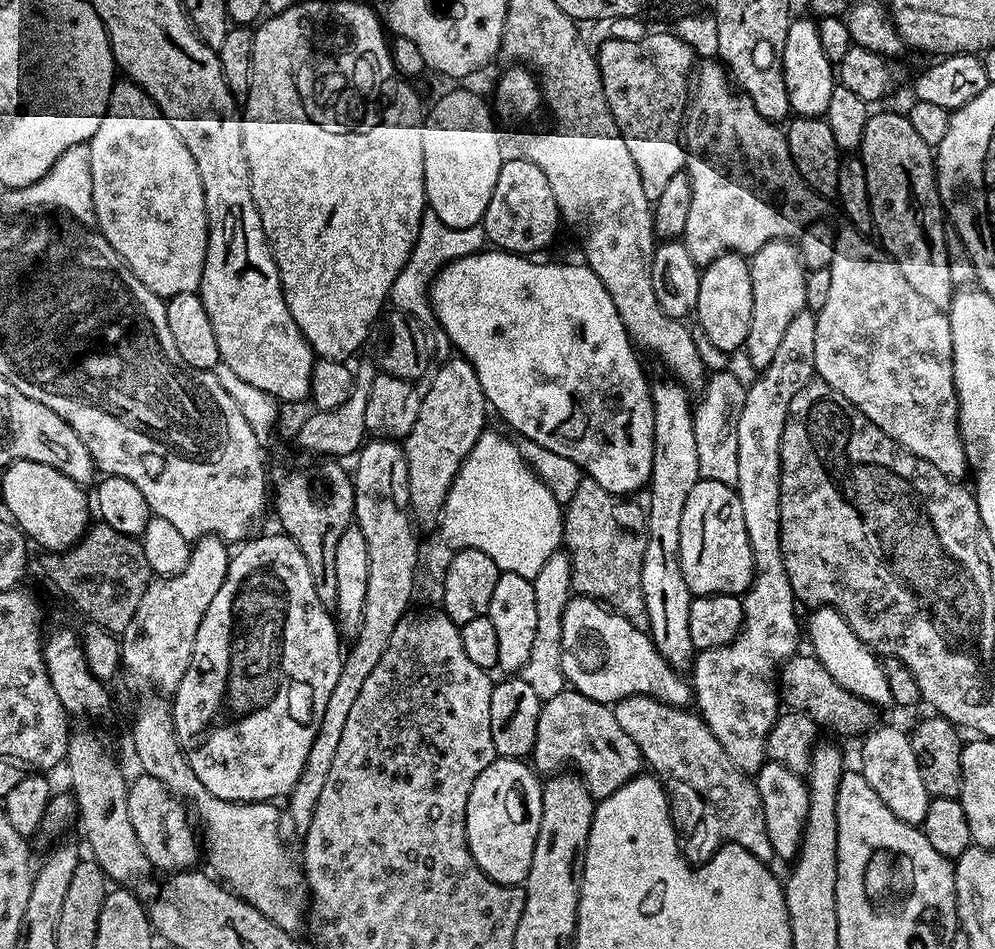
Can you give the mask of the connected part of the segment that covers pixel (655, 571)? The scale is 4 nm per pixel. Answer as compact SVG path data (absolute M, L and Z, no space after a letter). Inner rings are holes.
M663 378L651 385L652 409L654 410L654 458L652 459L652 478L647 485L648 500L646 511L646 554L642 558L642 594L646 602L648 615L648 635L651 636L658 654L671 668L677 670L691 669L694 663L694 649L690 642L690 606L693 602L692 591L686 586L686 578L682 578L680 565L680 543L682 542L682 509L686 507L686 498L690 498L690 490L700 481L698 472L698 447L694 438L694 422L692 421L693 405L689 402L689 393L682 385L671 378Z

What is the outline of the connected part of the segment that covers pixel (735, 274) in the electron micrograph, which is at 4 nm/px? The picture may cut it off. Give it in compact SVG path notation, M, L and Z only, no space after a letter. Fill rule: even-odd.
M727 252L706 265L700 274L695 323L714 346L727 354L739 353L743 349L750 330L752 291L748 266L749 261L745 257L736 252Z

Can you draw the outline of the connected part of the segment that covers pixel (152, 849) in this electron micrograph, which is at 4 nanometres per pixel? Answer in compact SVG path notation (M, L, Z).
M143 774L137 777L137 780L133 779L128 786L128 805L130 806L130 822L134 825L134 834L138 834L138 842L142 842L142 850L146 858L152 863L153 869L165 868L165 873L168 874L191 869L195 865L192 863L195 862L196 855L198 857L201 855L202 848L198 843L198 832L190 819L189 809L183 800L178 799L170 790L166 790L166 786L158 782L158 778L150 778Z

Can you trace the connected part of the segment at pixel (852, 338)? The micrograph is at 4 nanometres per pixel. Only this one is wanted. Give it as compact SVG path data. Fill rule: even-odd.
M844 226L844 229L841 227L836 233L834 254L832 261L827 265L830 270L830 294L826 298L826 306L822 306L822 310L816 313L816 325L818 326L818 334L814 341L816 376L826 381L834 390L838 390L838 394L842 394L842 398L849 400L858 411L866 414L866 418L872 420L874 426L878 426L878 430L886 433L895 444L902 445L910 454L930 462L930 466L942 470L942 474L953 478L963 477L963 472L967 473L969 467L964 443L960 437L960 423L958 422L960 404L956 401L954 366L952 365L952 339L950 338L950 322L948 321L947 311L926 302L926 298L922 298L922 294L918 294L918 290L914 290L914 286L910 286L910 282L906 282L902 270L898 270L898 266L892 261L892 257L882 250L881 245L875 239L872 239L873 241L868 239L872 238L851 226Z

